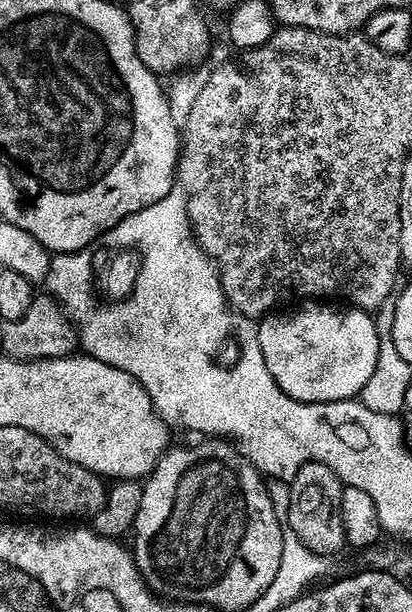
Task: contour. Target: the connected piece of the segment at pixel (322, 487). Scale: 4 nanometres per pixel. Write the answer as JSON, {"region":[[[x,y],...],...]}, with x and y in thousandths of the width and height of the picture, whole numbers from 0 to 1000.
{"region":[[[740,757],[711,783],[701,784],[706,817],[699,827],[699,856],[728,882],[769,905],[818,908],[818,900],[842,892],[835,858],[828,856],[828,806],[835,791],[820,775],[784,757]]]}

